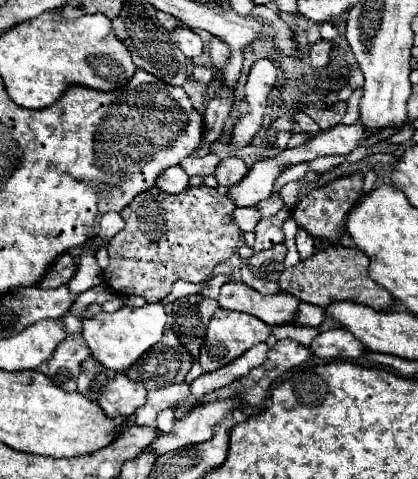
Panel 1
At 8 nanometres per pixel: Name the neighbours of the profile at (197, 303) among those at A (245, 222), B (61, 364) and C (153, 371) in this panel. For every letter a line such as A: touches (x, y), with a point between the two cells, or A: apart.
A: apart
B: apart
C: touches (181, 343)

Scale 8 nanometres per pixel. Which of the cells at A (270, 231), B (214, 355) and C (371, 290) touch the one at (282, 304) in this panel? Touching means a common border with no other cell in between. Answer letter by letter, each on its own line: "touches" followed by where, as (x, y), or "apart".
A: apart
B: touches (247, 313)
C: touches (292, 295)

